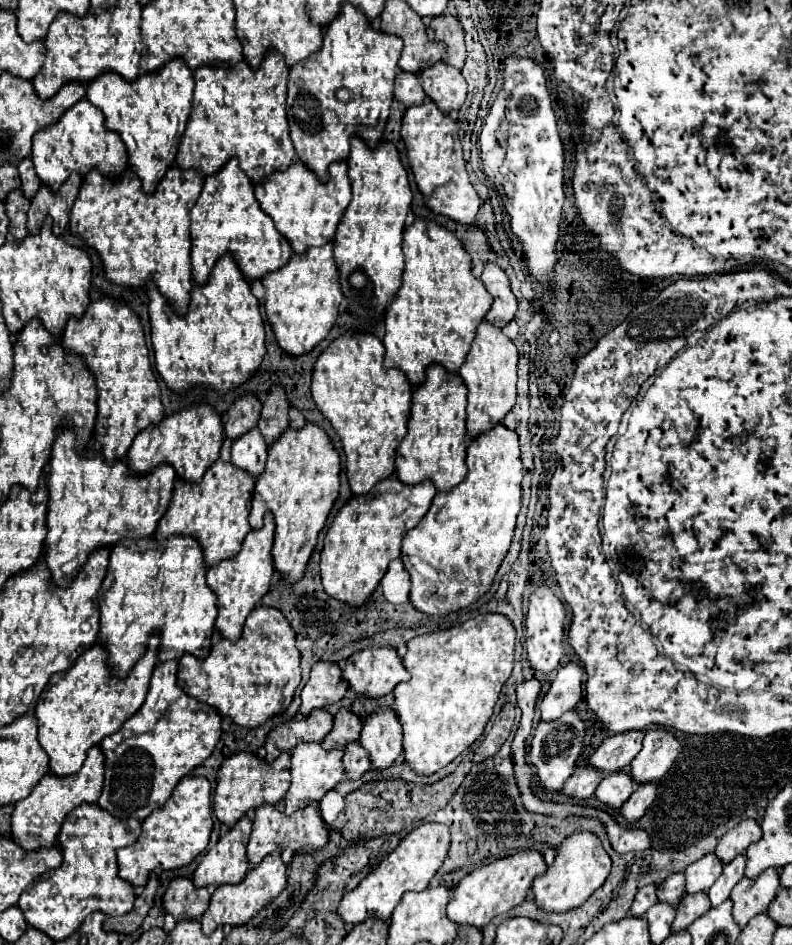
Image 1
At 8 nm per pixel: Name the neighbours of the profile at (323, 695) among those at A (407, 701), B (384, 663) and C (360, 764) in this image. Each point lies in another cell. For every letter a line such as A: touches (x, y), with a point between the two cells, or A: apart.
A: apart
B: touches (346, 681)
C: apart

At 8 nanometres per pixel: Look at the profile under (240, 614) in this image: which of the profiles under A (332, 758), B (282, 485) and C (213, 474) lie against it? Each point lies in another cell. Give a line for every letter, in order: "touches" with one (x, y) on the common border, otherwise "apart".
A: apart
B: touches (273, 534)
C: touches (235, 554)

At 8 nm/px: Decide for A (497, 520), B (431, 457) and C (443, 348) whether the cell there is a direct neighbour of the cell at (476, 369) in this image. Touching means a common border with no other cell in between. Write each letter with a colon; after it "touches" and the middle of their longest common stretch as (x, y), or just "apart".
A: touches (487, 430)
B: touches (467, 402)
C: touches (470, 345)

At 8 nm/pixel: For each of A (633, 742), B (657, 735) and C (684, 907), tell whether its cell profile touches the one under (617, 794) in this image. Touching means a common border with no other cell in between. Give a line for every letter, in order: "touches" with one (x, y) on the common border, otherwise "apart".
A: touches (615, 770)
B: touches (631, 776)
C: apart

